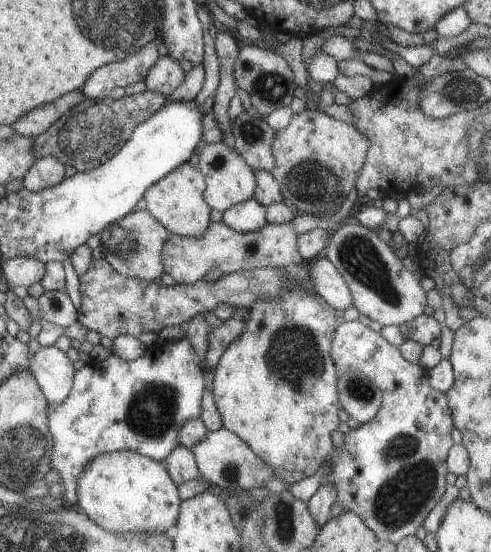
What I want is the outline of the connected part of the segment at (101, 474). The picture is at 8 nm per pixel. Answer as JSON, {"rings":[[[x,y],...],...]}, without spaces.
{"rings":[[[128,450],[95,457],[79,477],[78,494],[77,507],[112,533],[172,533],[183,502],[178,485],[169,476],[165,464]]]}

